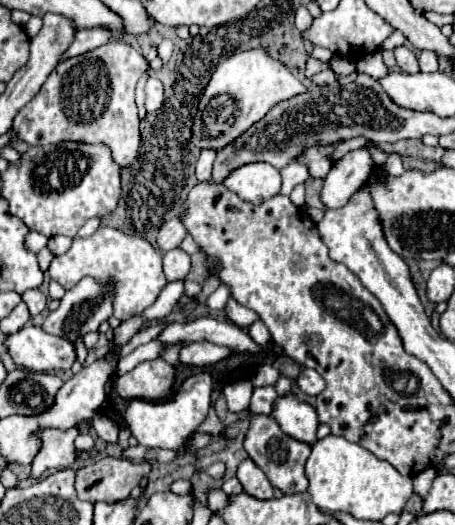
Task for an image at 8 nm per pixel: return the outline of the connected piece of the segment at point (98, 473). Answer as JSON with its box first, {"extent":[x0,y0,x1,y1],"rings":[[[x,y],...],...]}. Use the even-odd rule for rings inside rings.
{"extent":[76,458,150,504],"rings":[[[100,458],[94,464],[76,470],[76,494],[90,504],[120,502],[150,472],[150,464],[132,464],[130,460]]]}

